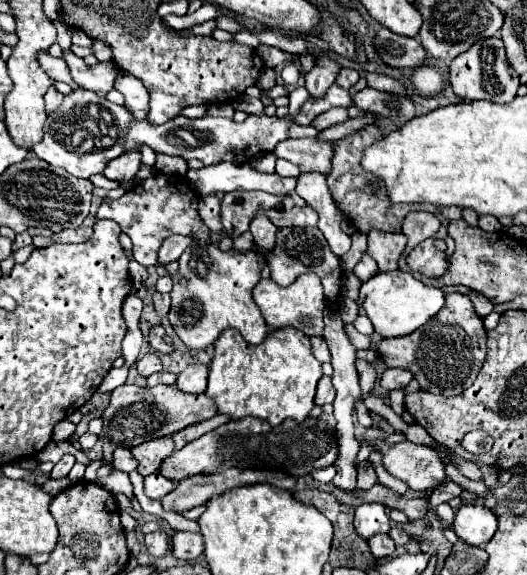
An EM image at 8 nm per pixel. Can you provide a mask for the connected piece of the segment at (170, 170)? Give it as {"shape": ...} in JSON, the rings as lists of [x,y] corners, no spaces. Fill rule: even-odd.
{"shape":[[[157,154],[155,168],[165,174],[179,174],[179,176],[187,174],[187,162],[183,158],[175,158],[175,156],[159,156]]]}

